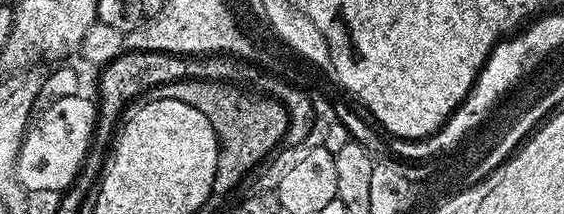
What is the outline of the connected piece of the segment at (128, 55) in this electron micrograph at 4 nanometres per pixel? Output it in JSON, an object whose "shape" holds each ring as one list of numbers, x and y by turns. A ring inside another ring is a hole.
{"shape":[[126,50,117,59,111,60,102,66,99,71,95,98,98,114,97,126,93,128,93,139,89,143,88,153,85,154,85,164,81,166,81,171,85,174,85,183,96,184,98,182,105,165,107,152,111,146,111,140,115,135,115,128,122,116,126,114,125,106,136,95,141,95,144,91,156,92,159,85,177,83,180,79,210,79,216,83,225,83,225,77,229,77,229,75,233,75,233,77,235,75,245,75,251,81,256,78,257,71,246,60,234,59,231,55,186,57,183,55,168,55,162,51]]}

